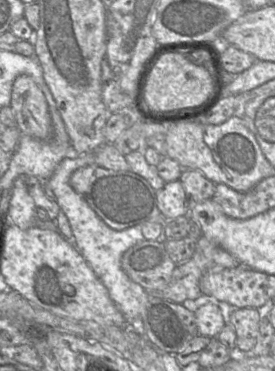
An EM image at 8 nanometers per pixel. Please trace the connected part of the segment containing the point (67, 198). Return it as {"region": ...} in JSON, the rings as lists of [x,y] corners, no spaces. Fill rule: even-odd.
{"region":[[[71,153],[57,166],[46,185],[54,192],[60,210],[67,216],[74,235],[74,245],[85,261],[94,271],[98,279],[108,290],[111,300],[123,314],[130,327],[139,335],[144,335],[141,315],[143,308],[150,298],[150,293],[142,286],[132,281],[121,266],[121,257],[129,248],[144,239],[142,225],[136,225],[122,231],[110,228],[98,217],[89,204],[72,188],[70,177],[79,168],[95,164],[95,153]]]}

